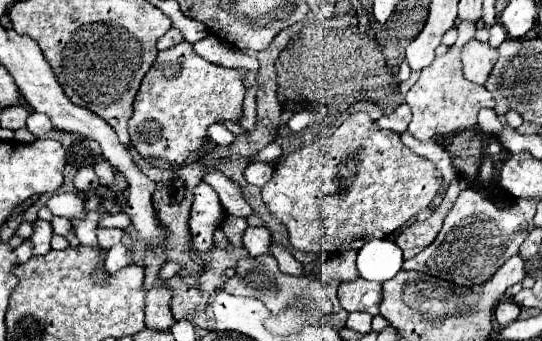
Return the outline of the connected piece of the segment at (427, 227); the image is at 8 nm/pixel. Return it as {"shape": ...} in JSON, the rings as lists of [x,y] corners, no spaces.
{"shape":[[[453,180],[447,194],[445,194],[445,198],[443,198],[443,202],[437,206],[437,210],[425,222],[413,222],[405,230],[401,230],[395,244],[401,246],[405,260],[417,256],[421,252],[421,248],[425,248],[425,244],[431,244],[435,240],[437,232],[441,230],[441,224],[443,224],[445,216],[449,214],[449,208],[453,208],[453,204],[455,204],[461,190],[463,188],[461,188],[459,180]]]}

